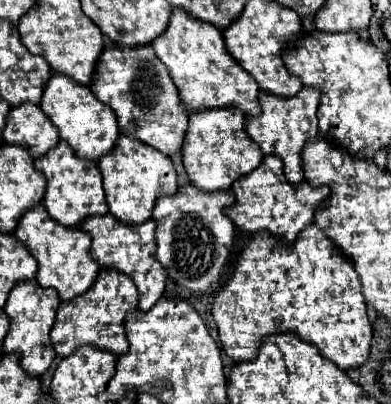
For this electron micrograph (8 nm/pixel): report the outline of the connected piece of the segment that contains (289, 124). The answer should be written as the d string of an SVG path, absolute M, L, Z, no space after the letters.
M302 87L300 93L294 97L278 97L272 93L260 91L260 109L262 113L258 117L248 117L246 119L246 131L254 143L262 149L264 155L278 155L284 161L284 171L286 179L292 185L300 185L304 179L302 173L302 153L304 145L318 135L318 119L316 119L316 109L320 101L320 89L318 87Z

